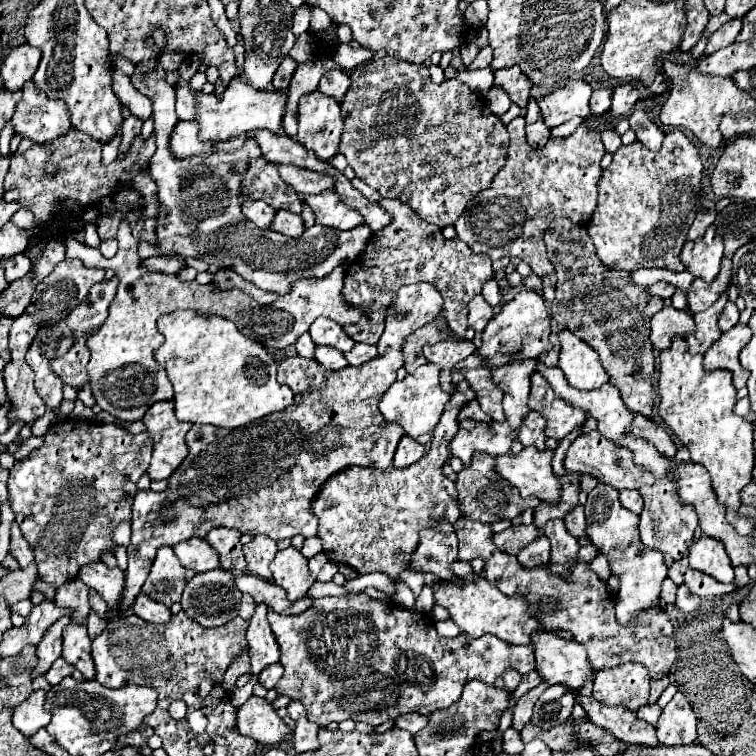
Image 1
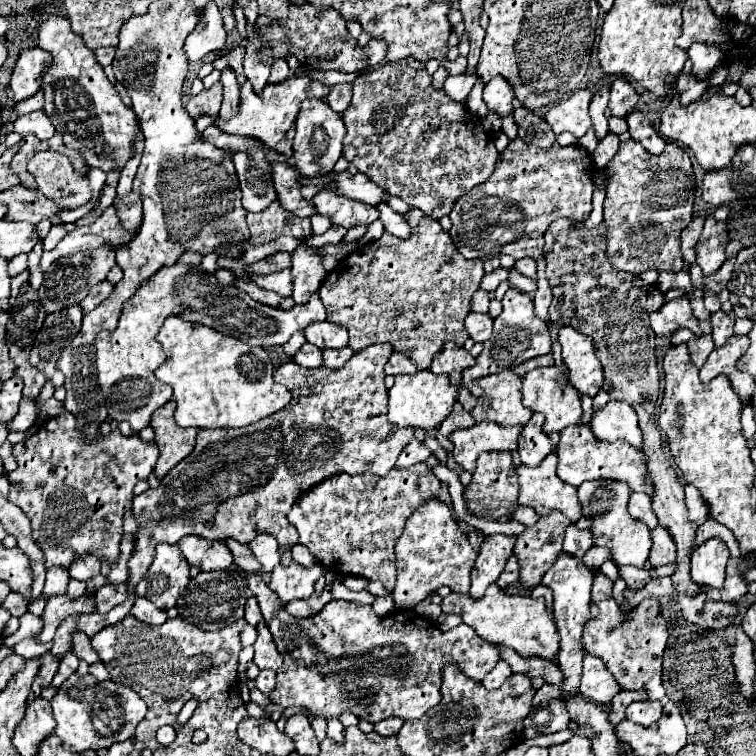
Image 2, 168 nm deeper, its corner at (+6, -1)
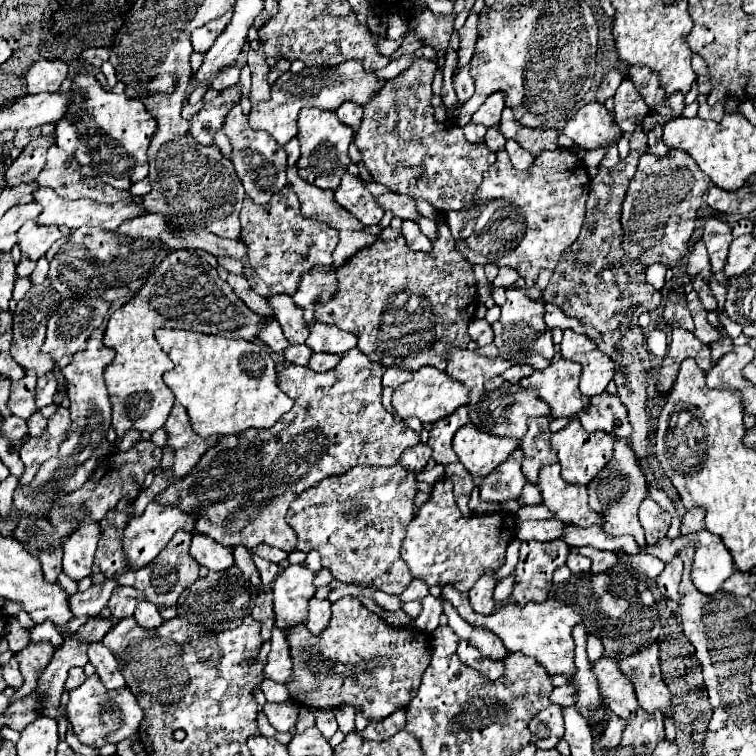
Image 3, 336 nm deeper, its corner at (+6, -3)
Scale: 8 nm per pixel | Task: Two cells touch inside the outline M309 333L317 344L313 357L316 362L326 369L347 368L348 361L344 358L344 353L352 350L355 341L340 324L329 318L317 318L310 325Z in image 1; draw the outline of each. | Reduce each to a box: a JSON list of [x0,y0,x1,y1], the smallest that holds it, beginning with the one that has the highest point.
[[309,317,355,353],[314,345,348,370]]

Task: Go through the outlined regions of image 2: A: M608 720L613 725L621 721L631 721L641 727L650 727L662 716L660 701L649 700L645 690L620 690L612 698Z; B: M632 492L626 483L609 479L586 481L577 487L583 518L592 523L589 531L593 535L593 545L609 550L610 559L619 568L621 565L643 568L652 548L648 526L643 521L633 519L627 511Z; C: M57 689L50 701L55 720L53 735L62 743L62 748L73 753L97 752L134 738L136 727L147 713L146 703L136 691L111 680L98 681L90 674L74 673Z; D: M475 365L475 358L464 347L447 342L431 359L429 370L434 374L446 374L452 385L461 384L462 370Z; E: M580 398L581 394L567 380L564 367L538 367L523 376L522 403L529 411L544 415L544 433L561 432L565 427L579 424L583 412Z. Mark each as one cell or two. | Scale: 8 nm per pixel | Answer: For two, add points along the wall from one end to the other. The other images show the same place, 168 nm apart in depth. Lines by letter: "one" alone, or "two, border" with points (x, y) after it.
A: two, border (648, 700), (633, 701), (625, 709), (625, 719)
B: one
C: one
D: one
E: one

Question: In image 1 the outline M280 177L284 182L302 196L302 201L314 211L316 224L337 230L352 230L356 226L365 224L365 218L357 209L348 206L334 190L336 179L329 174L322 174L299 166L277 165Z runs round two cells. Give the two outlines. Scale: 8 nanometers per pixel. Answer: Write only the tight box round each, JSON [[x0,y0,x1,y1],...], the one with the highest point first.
[[277,165,336,196],[302,190,365,231]]

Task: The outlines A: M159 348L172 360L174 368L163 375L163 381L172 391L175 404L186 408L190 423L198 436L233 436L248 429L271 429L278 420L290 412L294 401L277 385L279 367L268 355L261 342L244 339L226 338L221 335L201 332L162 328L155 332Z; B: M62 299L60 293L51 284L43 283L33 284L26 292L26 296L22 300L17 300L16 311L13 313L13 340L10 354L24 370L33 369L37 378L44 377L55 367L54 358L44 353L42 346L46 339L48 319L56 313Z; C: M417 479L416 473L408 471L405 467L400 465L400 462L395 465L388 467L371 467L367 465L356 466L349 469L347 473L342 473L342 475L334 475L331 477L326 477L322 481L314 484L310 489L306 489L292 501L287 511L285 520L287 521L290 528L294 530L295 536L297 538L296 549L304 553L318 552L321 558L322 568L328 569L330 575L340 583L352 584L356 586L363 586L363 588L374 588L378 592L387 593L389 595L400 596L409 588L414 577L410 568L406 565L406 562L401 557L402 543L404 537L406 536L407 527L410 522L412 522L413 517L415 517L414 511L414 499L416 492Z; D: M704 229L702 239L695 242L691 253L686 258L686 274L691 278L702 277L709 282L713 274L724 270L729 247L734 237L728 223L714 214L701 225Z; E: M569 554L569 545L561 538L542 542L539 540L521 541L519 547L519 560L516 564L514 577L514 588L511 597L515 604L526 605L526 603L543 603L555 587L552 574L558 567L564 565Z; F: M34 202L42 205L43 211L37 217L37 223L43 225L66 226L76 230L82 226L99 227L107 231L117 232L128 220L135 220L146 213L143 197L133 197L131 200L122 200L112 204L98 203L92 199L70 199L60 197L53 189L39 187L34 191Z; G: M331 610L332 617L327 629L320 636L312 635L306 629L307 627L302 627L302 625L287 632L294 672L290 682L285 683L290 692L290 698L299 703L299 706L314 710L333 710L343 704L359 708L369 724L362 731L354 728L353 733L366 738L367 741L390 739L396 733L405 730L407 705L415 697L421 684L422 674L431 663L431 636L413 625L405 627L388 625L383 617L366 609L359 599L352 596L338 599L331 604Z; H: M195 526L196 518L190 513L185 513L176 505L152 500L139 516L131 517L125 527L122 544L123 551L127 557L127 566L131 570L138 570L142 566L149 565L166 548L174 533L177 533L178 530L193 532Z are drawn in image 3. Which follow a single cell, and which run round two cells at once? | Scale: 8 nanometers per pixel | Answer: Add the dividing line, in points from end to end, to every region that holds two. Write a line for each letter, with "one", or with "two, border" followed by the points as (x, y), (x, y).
A: one
B: one
C: one
D: two, border (701, 239), (708, 256), (713, 273)
E: one
F: one
G: two, border (405, 709), (403, 707), (398, 708), (381, 720), (369, 722)
H: one

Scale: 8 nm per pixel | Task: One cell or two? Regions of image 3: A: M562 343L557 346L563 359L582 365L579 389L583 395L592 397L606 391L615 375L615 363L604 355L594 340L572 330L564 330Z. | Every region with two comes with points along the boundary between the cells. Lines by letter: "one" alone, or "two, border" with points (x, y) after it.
A: one

